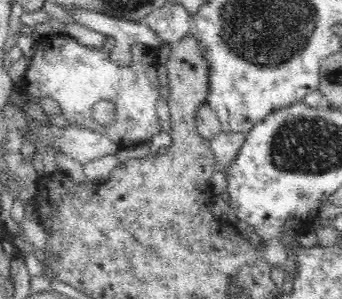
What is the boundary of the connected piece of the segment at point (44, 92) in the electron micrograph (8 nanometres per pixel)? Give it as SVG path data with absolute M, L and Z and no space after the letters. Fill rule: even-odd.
M64 34L39 38L33 42L34 54L18 90L28 97L55 101L60 106L60 114L72 127L107 134L110 140L117 143L137 145L151 139L161 132L157 112L157 102L161 98L156 72L160 65L157 51L148 45L132 45L128 66L121 66L111 59L114 45L115 39L111 36L100 48L82 46L75 38ZM102 100L116 105L116 122L109 128L101 127L93 118L93 106Z

